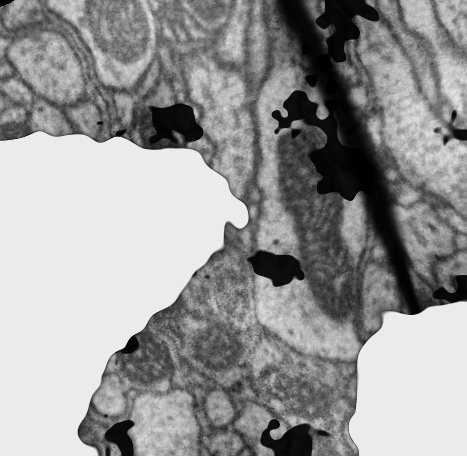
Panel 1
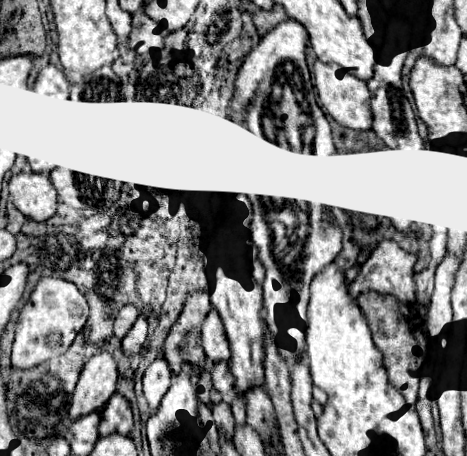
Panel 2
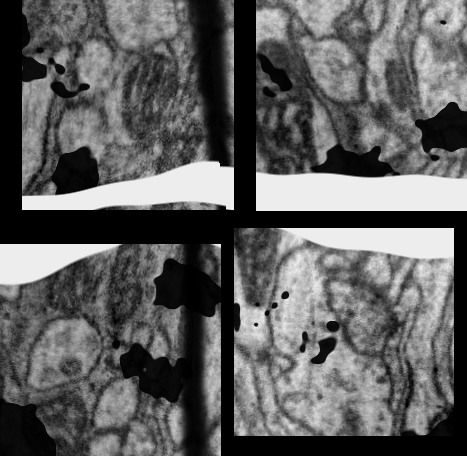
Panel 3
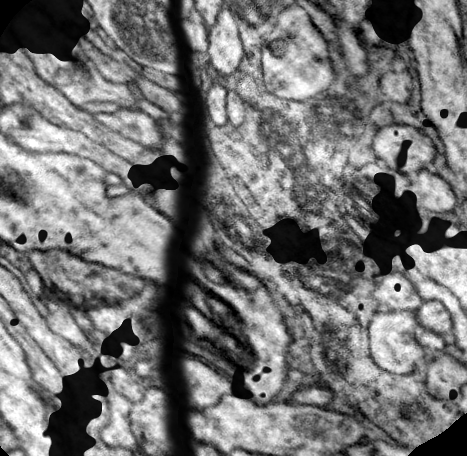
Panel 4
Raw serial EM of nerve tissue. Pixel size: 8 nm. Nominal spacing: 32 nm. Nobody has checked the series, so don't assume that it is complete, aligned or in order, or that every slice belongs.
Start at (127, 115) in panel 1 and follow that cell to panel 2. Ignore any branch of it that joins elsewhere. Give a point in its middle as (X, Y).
(156, 378)

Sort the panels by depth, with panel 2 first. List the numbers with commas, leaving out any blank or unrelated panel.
2, 4, 3, 1

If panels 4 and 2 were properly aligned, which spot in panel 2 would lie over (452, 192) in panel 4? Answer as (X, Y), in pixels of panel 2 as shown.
(35, 78)

